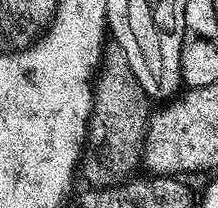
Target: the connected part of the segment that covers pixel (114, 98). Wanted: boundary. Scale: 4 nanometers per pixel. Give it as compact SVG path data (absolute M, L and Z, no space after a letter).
M113 43L105 46L100 74L93 86L94 106L90 112L88 149L94 154L85 158L82 173L86 175L87 186L116 189L119 185L125 185L143 168L152 101L147 97L144 87L140 87L140 79L136 79L132 67L128 67L124 51Z

